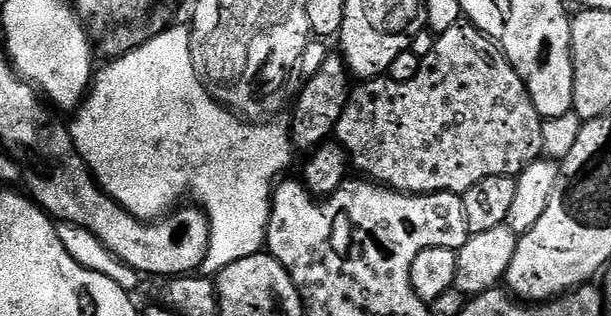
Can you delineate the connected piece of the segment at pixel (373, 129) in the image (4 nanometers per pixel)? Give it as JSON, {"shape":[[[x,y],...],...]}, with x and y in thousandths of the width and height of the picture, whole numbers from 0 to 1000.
{"shape":[[[769,70],[743,76],[735,95],[728,95],[712,130],[712,155],[692,190],[689,222],[682,247],[669,259],[650,259],[638,247],[615,247],[583,263],[574,285],[574,307],[565,335],[565,361],[548,402],[547,440],[565,472],[576,535],[596,560],[606,563],[612,579],[625,582],[635,595],[645,595],[650,608],[671,608],[674,620],[694,620],[710,608],[750,608],[753,614],[768,601],[768,589],[781,589],[802,557],[840,557],[859,541],[874,506],[890,491],[889,475],[889,383],[884,367],[859,259],[846,234],[846,222],[833,196],[833,184],[823,168],[823,155],[795,114],[791,98]]]}

